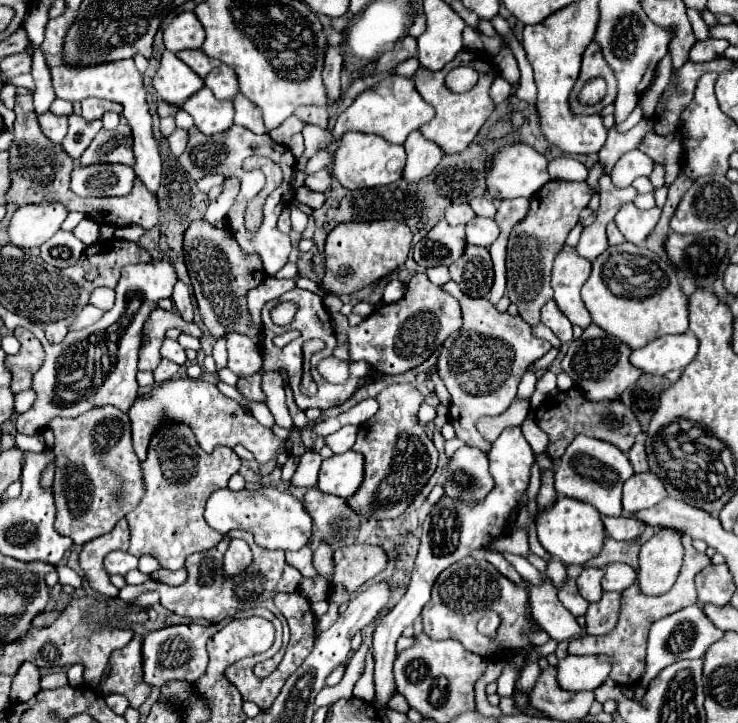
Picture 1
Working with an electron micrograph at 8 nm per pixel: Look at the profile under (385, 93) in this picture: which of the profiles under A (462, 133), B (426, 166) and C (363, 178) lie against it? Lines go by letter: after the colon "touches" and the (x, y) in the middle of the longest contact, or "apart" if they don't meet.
A: touches (425, 101)
B: touches (409, 134)
C: touches (370, 133)

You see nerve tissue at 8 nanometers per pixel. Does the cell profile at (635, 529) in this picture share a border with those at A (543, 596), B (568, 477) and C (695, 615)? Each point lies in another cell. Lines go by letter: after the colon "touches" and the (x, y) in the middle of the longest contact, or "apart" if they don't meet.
A: apart
B: touches (612, 516)
C: apart

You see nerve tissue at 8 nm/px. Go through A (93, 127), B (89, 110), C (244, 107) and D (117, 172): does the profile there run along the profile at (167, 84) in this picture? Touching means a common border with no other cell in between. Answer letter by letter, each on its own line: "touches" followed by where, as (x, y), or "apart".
A: apart
B: apart
C: apart
D: apart

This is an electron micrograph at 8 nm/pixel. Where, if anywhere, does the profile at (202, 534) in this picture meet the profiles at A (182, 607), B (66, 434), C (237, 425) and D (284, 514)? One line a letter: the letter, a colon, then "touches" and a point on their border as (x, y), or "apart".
A: touches (197, 552)
B: touches (145, 490)
C: touches (193, 435)
D: touches (205, 508)

